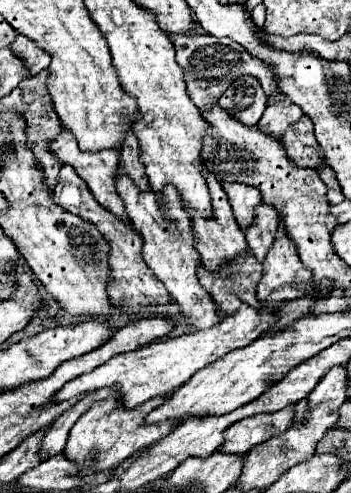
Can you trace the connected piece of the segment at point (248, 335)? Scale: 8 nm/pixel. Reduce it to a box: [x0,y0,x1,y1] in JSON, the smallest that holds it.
[45,286,307,410]

